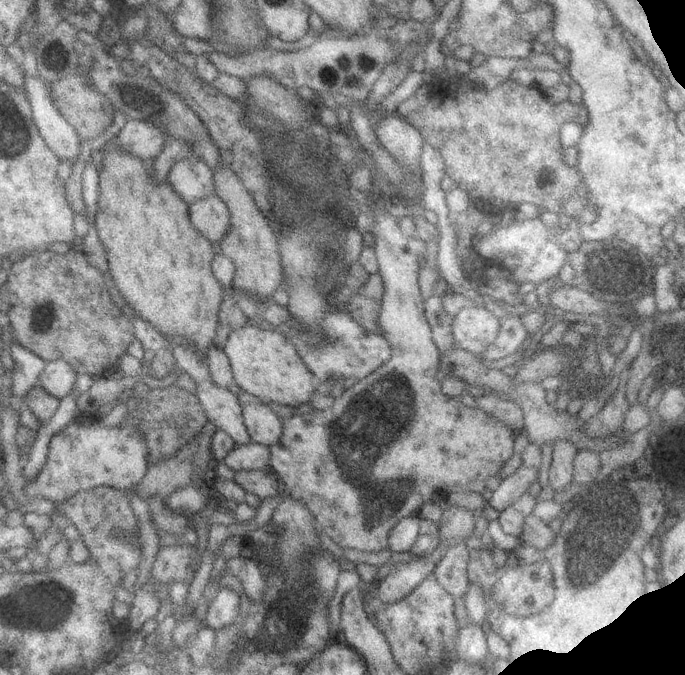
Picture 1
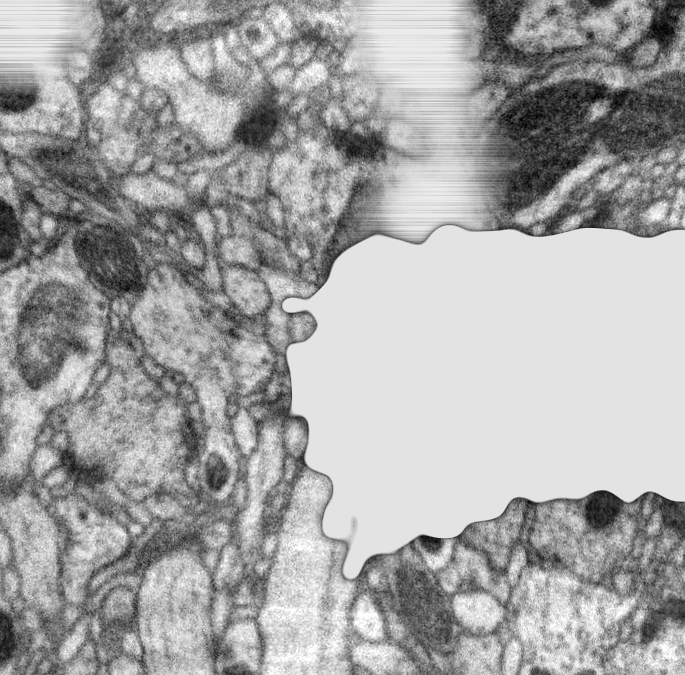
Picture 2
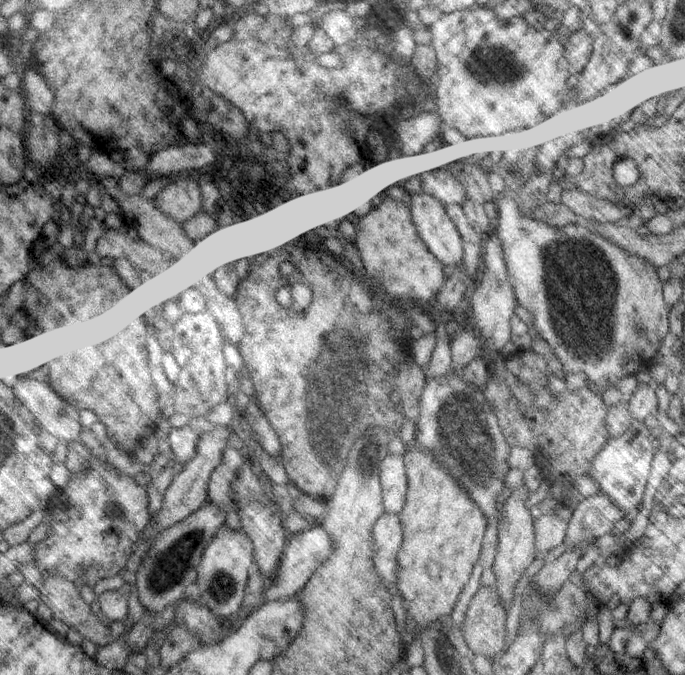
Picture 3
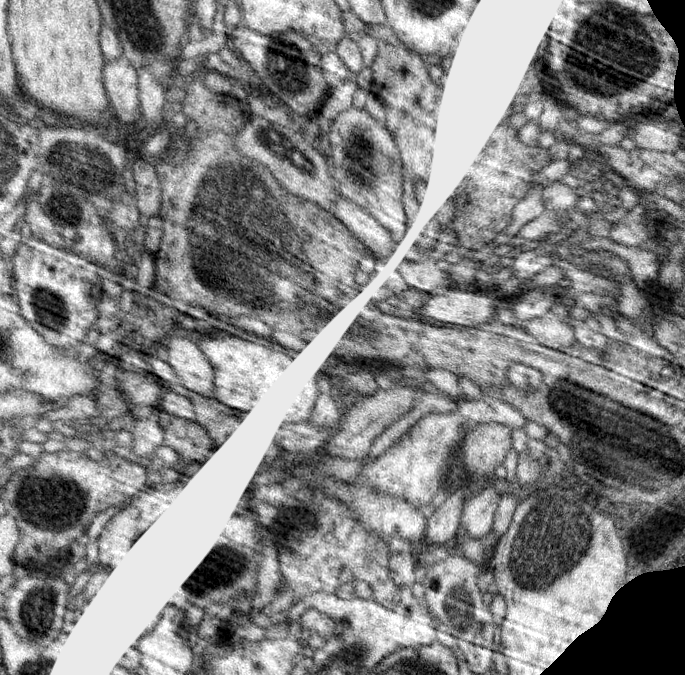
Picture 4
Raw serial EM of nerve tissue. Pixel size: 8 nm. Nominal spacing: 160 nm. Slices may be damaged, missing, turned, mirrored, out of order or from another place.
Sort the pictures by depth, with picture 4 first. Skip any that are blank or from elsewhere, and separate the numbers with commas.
4, 3, 1, 2

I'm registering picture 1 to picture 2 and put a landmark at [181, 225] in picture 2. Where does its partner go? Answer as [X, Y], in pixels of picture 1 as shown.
[550, 343]

